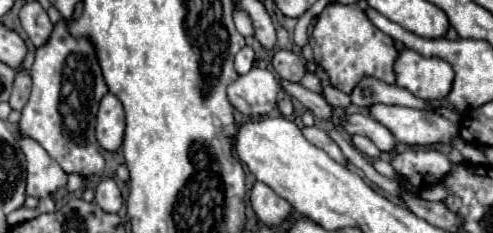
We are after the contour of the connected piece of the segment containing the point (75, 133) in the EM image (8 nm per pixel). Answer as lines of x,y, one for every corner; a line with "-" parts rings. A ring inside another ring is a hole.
64,20
52,30
52,36
44,48
36,50
36,60
30,70
32,94
22,110
18,122
20,134
36,140
52,160
56,160
66,174
78,174
88,178
100,174
104,158
94,136
96,112
102,96
108,92
104,84
94,46
86,38
72,38

